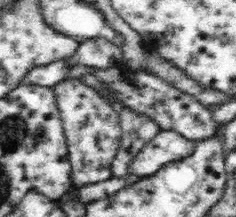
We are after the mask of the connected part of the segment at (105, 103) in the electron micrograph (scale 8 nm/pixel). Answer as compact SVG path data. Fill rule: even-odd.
M78 79L57 83L51 89L65 134L68 164L74 185L101 181L112 176L109 166L122 144L120 117L109 101Z

